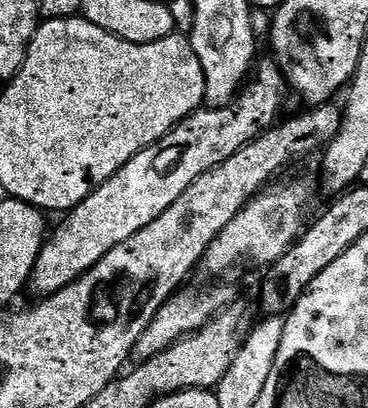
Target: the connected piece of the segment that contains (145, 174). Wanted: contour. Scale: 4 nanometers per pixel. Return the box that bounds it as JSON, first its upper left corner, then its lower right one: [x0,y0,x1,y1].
[26,59,284,298]

